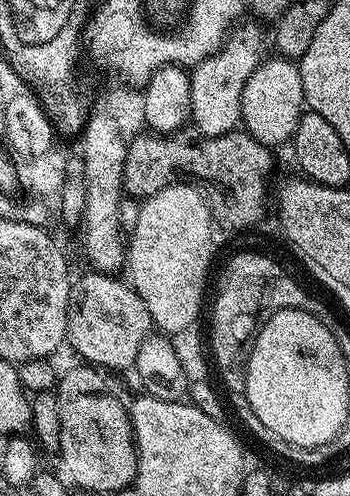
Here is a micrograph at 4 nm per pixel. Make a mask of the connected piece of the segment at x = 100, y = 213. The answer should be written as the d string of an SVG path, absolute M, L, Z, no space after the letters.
M92 112L83 128L81 154L85 163L85 203L81 230L83 249L91 260L90 268L97 273L118 274L125 265L125 239L119 223L119 204L125 199L123 172L128 149L128 138L123 137L110 112Z

